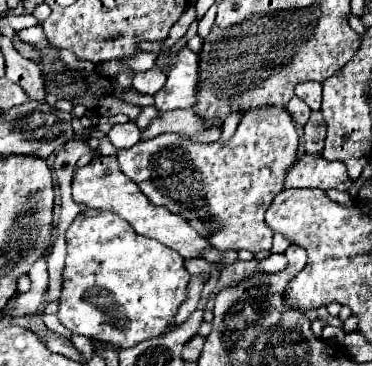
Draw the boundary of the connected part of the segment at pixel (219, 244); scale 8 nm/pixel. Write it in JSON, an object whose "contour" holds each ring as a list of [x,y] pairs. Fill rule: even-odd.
{"contour":[[[269,106],[269,108],[257,108],[253,112],[243,114],[243,120],[239,122],[239,128],[235,136],[227,142],[211,142],[211,144],[197,144],[185,134],[177,132],[165,132],[161,136],[155,136],[151,140],[143,140],[131,150],[119,150],[117,160],[121,166],[121,172],[133,180],[139,190],[153,202],[169,208],[171,212],[177,212],[183,216],[193,228],[217,228],[209,230],[207,240],[217,250],[271,250],[273,242],[273,230],[265,224],[265,212],[273,198],[285,188],[285,172],[293,168],[293,160],[297,158],[299,148],[299,136],[291,118],[291,112],[287,108]],[[173,192],[203,192],[203,200],[195,202],[193,206],[183,206],[175,202],[171,196]]]}

